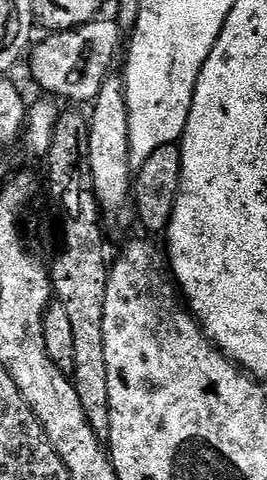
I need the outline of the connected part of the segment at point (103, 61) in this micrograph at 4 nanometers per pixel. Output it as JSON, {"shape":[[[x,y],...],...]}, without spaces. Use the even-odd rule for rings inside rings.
{"shape":[[[96,17],[73,31],[56,31],[34,44],[29,51],[31,75],[37,86],[56,100],[68,99],[68,104],[90,104],[102,85],[115,71],[115,58],[120,58],[125,35],[114,18]],[[119,46],[120,51],[119,51]],[[48,91],[48,92],[47,92]],[[56,95],[56,96],[55,96]]]}

